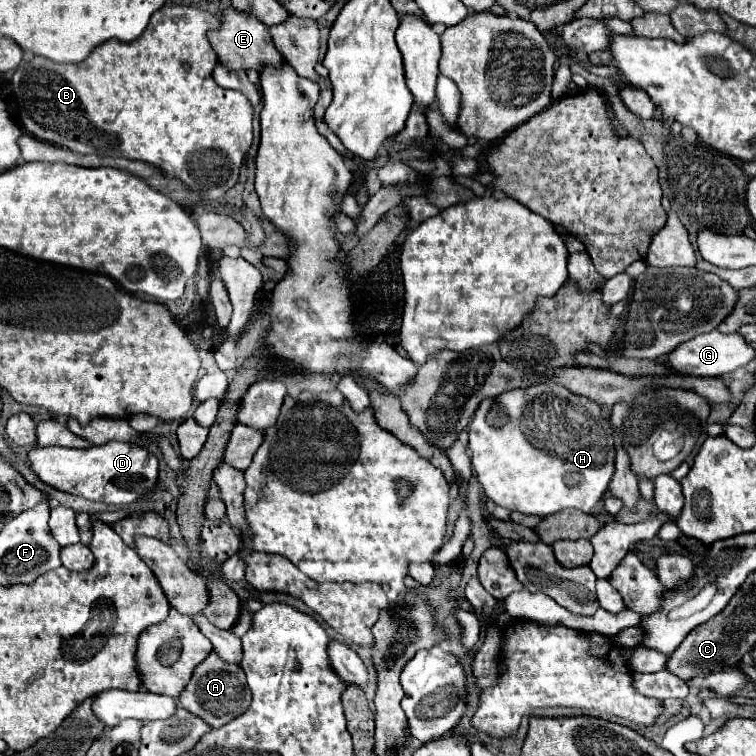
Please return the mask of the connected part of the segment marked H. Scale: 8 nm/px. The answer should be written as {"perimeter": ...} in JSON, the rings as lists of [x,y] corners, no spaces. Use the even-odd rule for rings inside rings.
{"perimeter":[[[549,381],[507,391],[495,399],[485,399],[477,407],[469,425],[469,451],[471,465],[489,499],[509,511],[539,517],[553,515],[567,507],[591,513],[591,509],[609,491],[609,483],[615,473],[613,431],[609,421],[603,417],[601,407],[591,399],[565,391],[561,385],[557,387]]]}

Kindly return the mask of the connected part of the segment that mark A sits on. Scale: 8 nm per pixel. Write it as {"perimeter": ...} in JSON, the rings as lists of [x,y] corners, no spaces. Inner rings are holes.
{"perimeter":[[[211,653],[201,665],[197,665],[189,685],[179,695],[179,705],[197,717],[203,717],[213,729],[223,727],[225,723],[245,713],[249,703],[251,703],[251,693],[249,693],[243,669],[239,665],[223,663],[215,653]]]}

